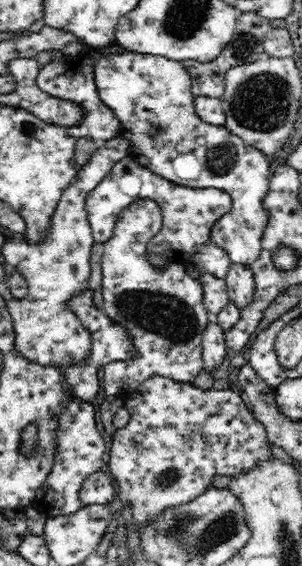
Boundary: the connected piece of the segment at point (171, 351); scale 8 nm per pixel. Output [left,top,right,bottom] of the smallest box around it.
[102,199,211,399]

